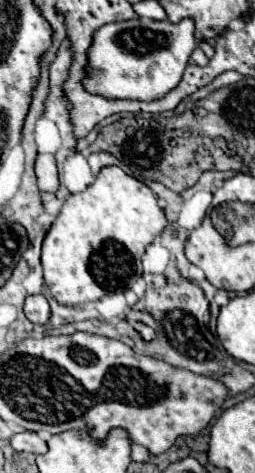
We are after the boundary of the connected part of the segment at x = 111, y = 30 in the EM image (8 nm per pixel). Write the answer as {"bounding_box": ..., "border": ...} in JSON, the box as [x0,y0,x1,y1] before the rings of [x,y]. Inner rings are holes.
{"bounding_box":[84,17,196,99],"border":[[[138,17],[106,23],[94,31],[92,47],[88,47],[88,79],[84,79],[84,87],[88,87],[92,95],[104,95],[106,99],[162,99],[180,83],[186,59],[190,59],[194,49],[196,39],[192,19],[170,23]]]}

